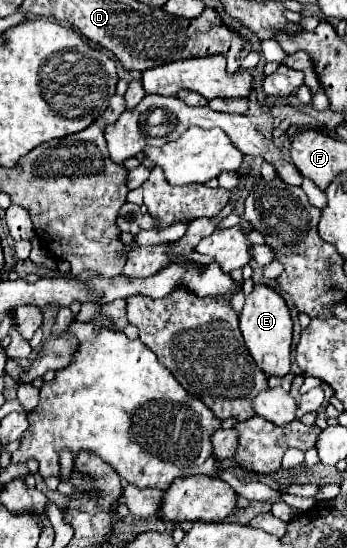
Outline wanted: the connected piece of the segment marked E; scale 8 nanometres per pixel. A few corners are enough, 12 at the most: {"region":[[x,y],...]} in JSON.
{"region":[[256,285],[240,313],[254,363],[290,371],[292,319],[284,299]]}

